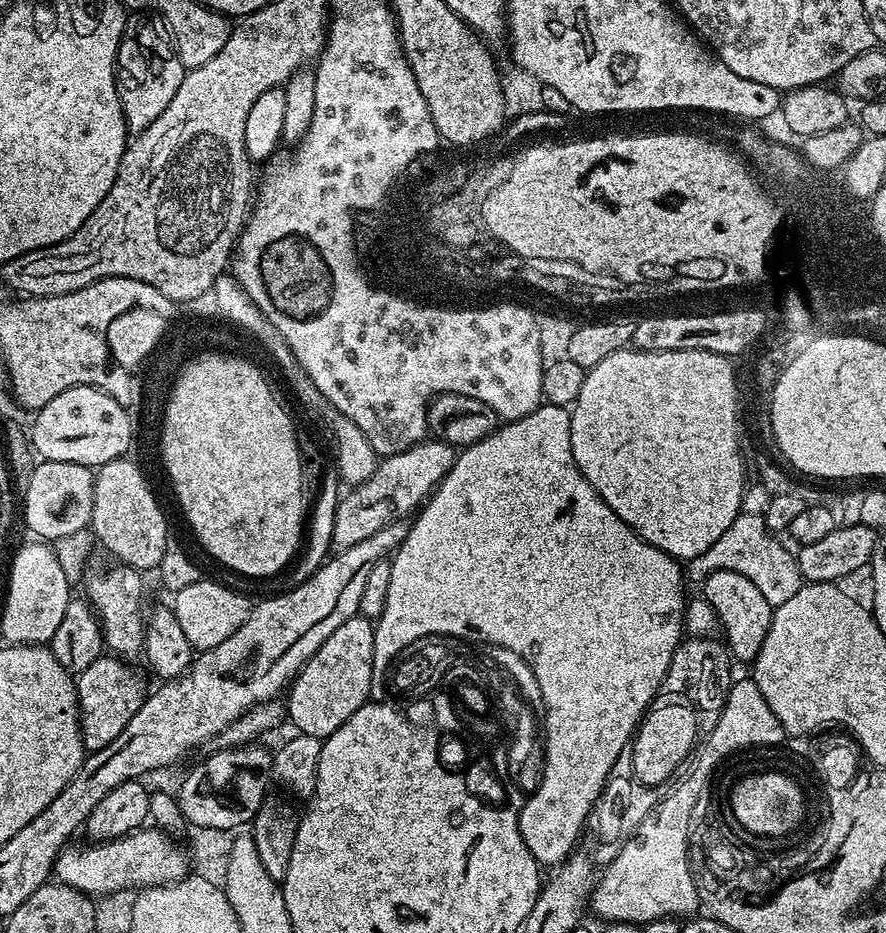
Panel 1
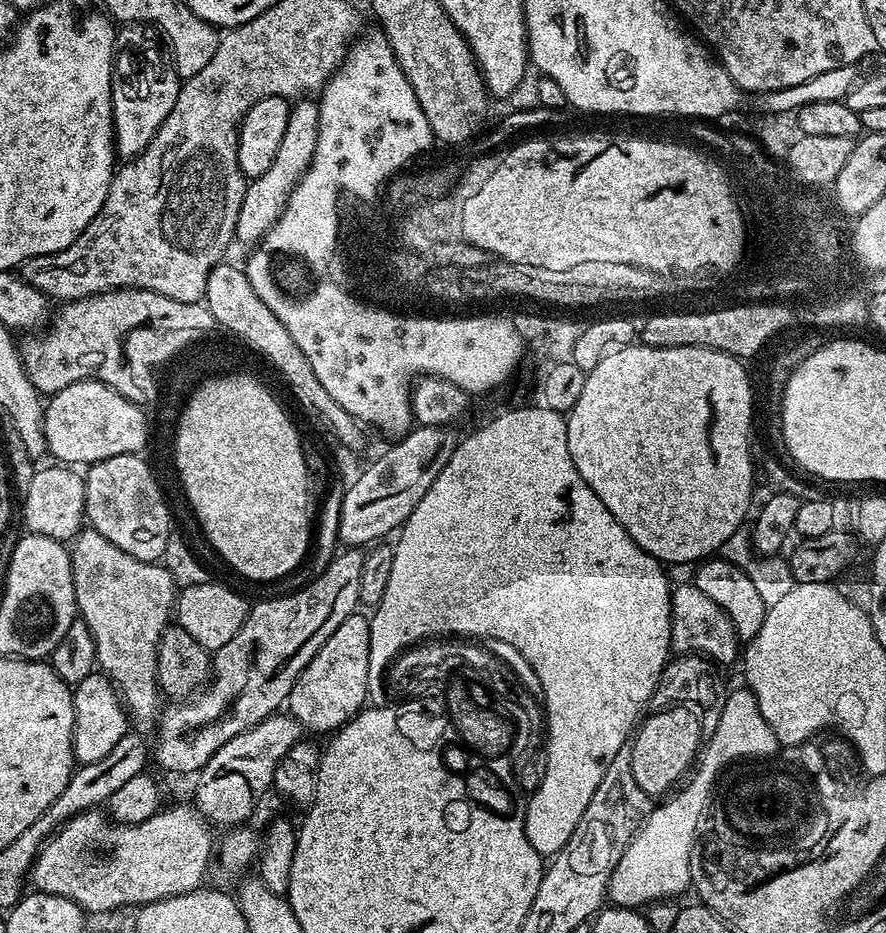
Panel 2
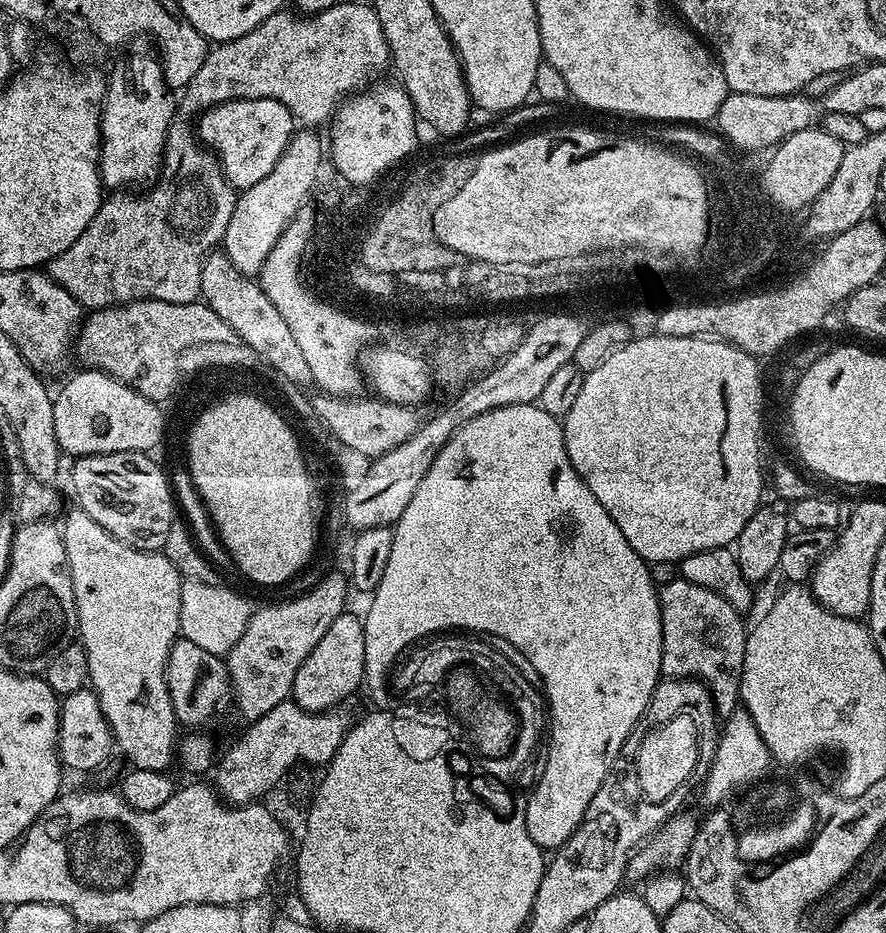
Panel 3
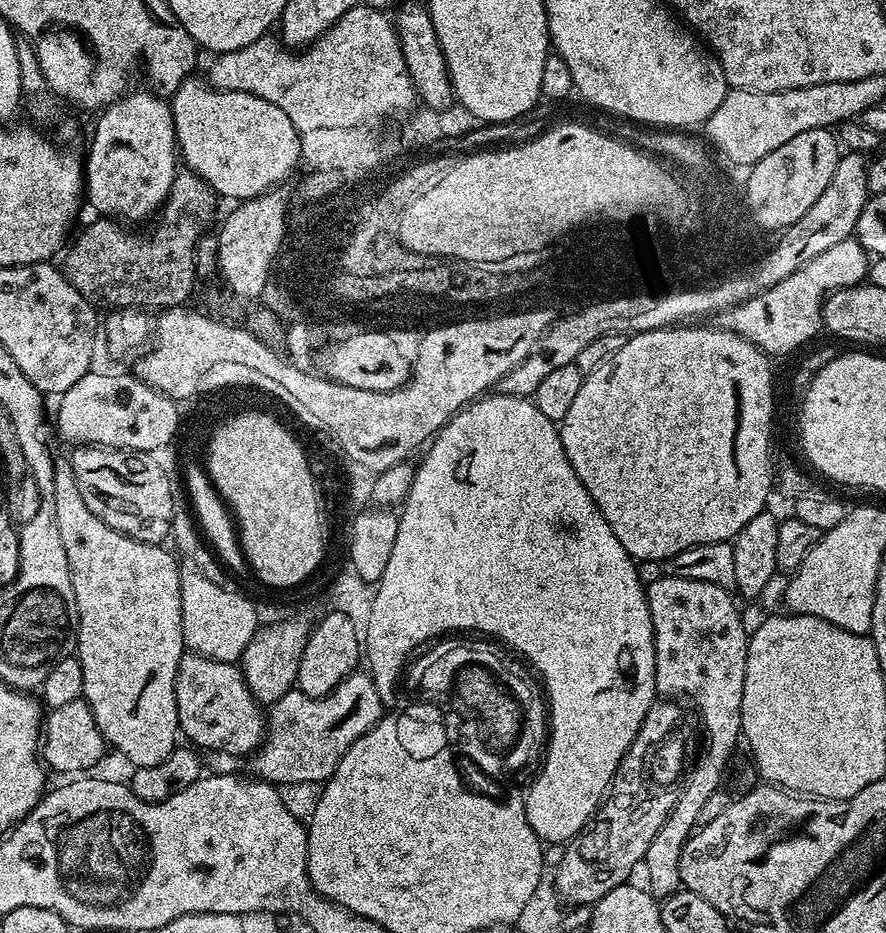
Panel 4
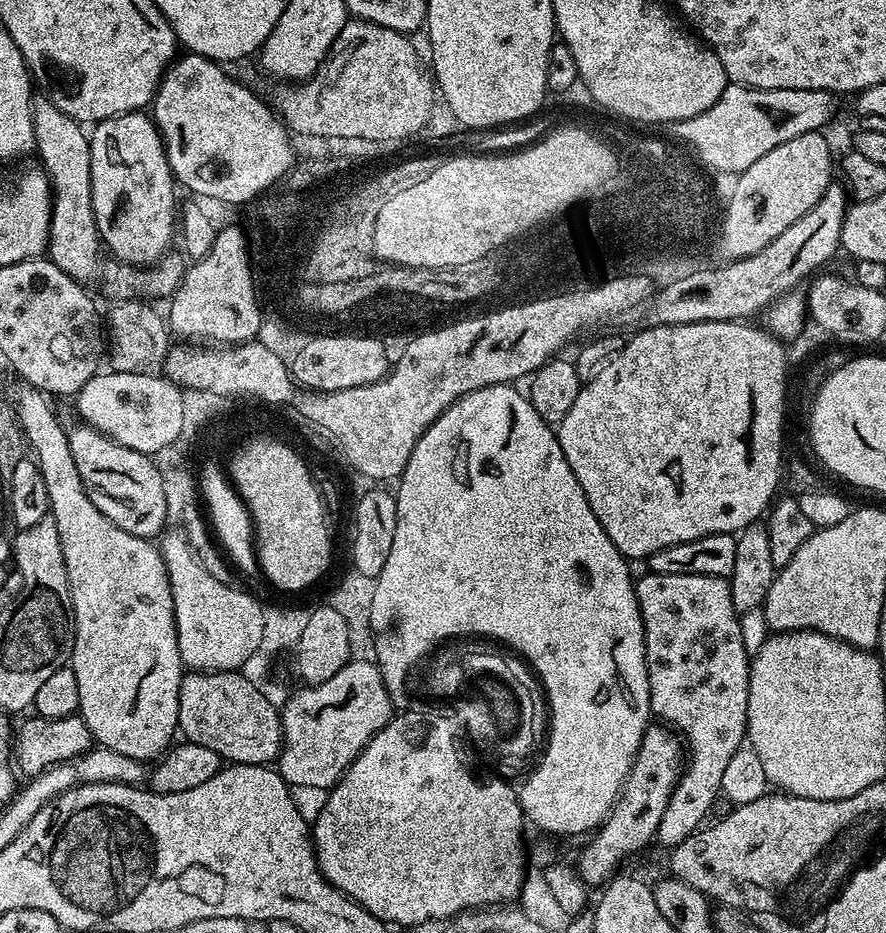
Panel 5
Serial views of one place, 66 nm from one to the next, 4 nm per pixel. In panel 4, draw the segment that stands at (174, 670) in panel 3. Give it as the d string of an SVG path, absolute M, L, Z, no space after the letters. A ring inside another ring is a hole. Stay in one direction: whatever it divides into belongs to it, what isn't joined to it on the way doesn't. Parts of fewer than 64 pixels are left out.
M188 650L178 662L178 674L174 686L180 732L188 735L197 749L209 748L212 752L225 752L228 756L244 756L256 751L264 740L266 716L260 701L252 697L244 673L235 663L226 660L211 660L202 654Z

